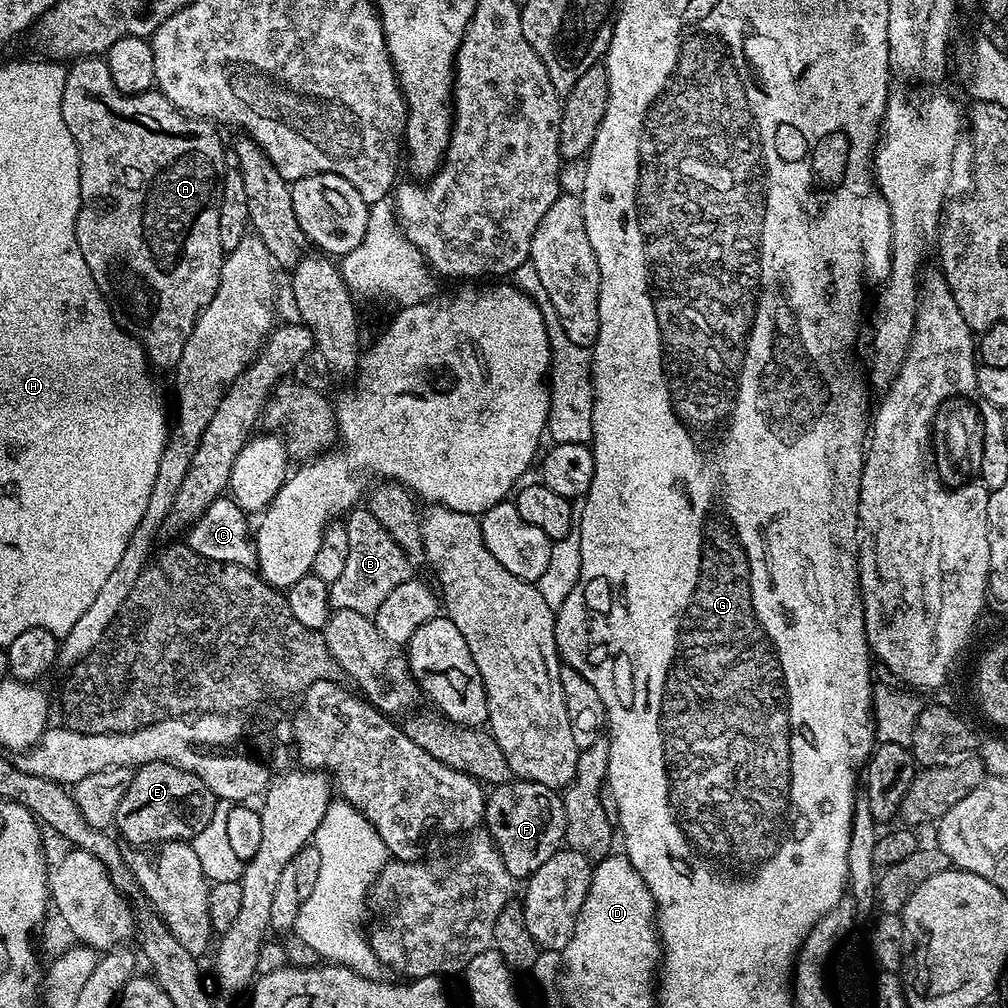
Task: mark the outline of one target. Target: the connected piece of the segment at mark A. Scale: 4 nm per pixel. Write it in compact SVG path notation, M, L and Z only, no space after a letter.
M85 56L81 59L71 61L70 67L64 74L64 89L62 90L62 118L66 122L66 130L70 130L70 134L74 138L74 142L78 146L78 154L80 155L80 213L76 216L76 237L78 238L78 246L82 250L82 258L86 258L86 266L90 266L90 274L94 278L94 282L100 287L100 293L103 294L105 300L108 301L113 317L118 318L118 323L124 331L129 332L135 340L140 341L144 348L144 355L147 356L149 365L153 369L168 368L175 369L179 359L182 358L183 347L186 346L187 339L190 338L191 331L194 330L195 322L199 318L199 314L211 299L214 298L218 290L220 280L220 268L223 266L225 259L225 251L218 234L218 226L220 225L220 201L218 199L218 185L221 183L222 177L226 171L226 163L224 164L224 144L220 141L217 125L211 120L202 120L199 116L190 116L187 112L178 110L178 106L174 106L174 102L170 102L158 90L143 92L142 94L134 94L127 96L118 90L118 86L114 86L114 82L110 78L110 70L108 69L107 59L98 56Z

